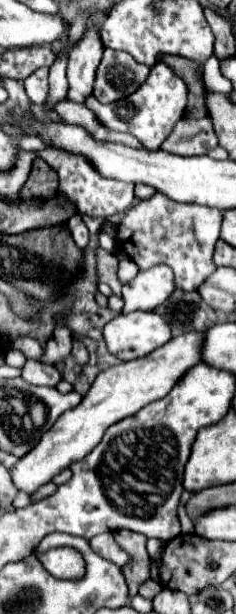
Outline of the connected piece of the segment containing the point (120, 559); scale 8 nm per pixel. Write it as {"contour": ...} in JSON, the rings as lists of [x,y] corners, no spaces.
{"contour":[[[111,533],[95,535],[89,543],[91,543],[91,547],[93,547],[93,551],[95,551],[97,555],[101,555],[101,557],[105,557],[105,559],[111,559],[111,561],[113,561],[115,565],[119,565],[119,567],[123,567],[123,565],[127,565],[127,563],[131,561],[131,555],[125,553],[125,551],[115,543],[115,539],[113,539]]]}

